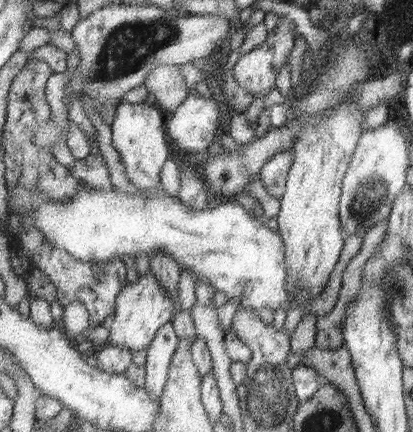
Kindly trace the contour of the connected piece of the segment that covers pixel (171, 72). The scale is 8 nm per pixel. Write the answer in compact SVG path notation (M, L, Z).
M180 64L155 67L146 77L148 102L170 113L188 99L190 86L182 74Z

